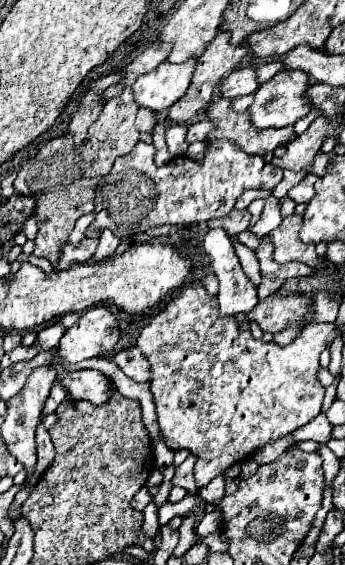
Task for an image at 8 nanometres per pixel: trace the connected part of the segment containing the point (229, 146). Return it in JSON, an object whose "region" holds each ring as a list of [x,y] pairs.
{"region":[[[223,139],[217,143],[209,143],[205,151],[205,161],[199,165],[189,157],[175,157],[163,167],[157,167],[153,163],[153,145],[139,141],[129,155],[115,159],[111,173],[105,175],[105,179],[101,179],[97,187],[97,195],[95,195],[97,215],[95,215],[95,221],[87,227],[87,237],[99,239],[103,229],[113,231],[113,235],[117,237],[133,237],[159,225],[191,225],[191,223],[203,223],[209,219],[225,217],[235,207],[243,191],[273,189],[281,181],[281,177],[283,177],[283,171],[279,167],[265,163],[263,157],[247,155],[233,141]]]}

